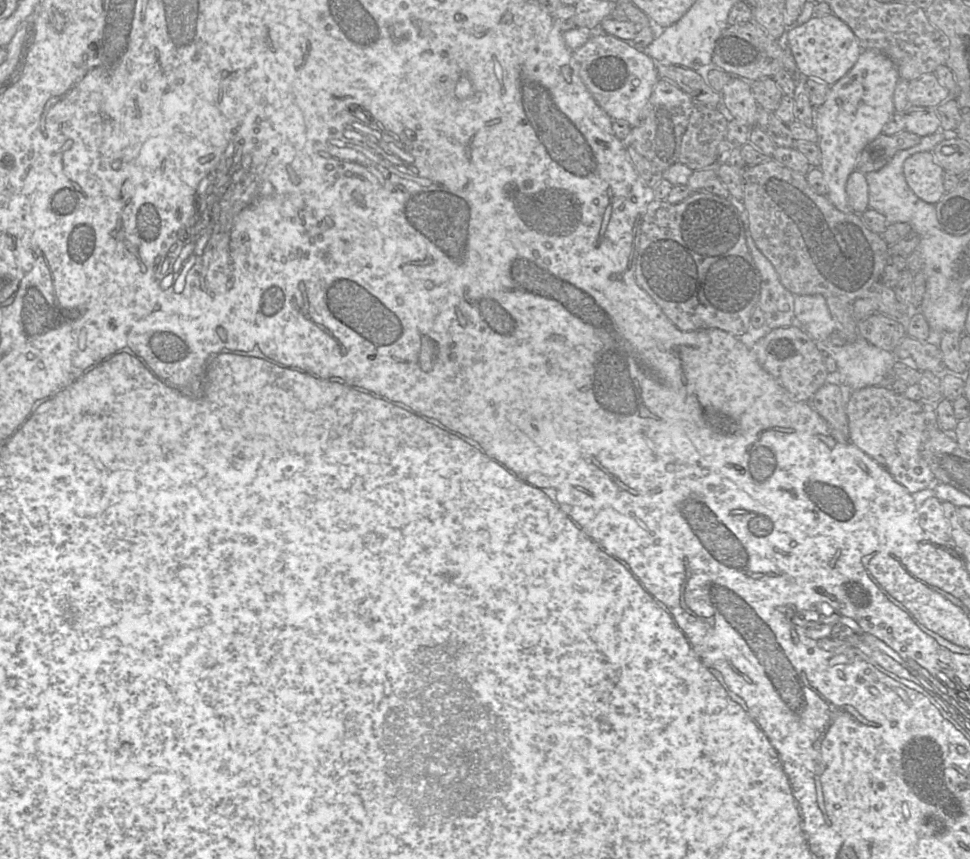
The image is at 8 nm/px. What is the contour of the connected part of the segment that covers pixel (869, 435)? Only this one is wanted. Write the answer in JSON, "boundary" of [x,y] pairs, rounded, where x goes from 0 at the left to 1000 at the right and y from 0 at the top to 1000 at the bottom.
{"boundary":[[[891,451],[878,456],[872,471],[874,487],[874,511],[885,523],[898,532],[915,548],[938,575],[959,568],[965,561],[964,554],[949,529],[952,512],[958,502],[967,499],[964,470],[954,467],[940,467],[930,459],[925,459],[919,452]]]}

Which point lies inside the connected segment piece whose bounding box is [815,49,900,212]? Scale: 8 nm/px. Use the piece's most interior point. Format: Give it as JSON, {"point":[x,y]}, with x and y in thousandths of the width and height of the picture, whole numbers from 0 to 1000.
{"point":[885,122]}

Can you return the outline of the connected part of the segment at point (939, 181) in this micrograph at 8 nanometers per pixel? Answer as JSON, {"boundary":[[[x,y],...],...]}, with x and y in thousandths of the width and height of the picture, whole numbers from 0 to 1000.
{"boundary":[[[946,177],[936,183],[931,201],[939,221],[955,236],[964,239],[974,226],[973,198],[961,177]]]}

